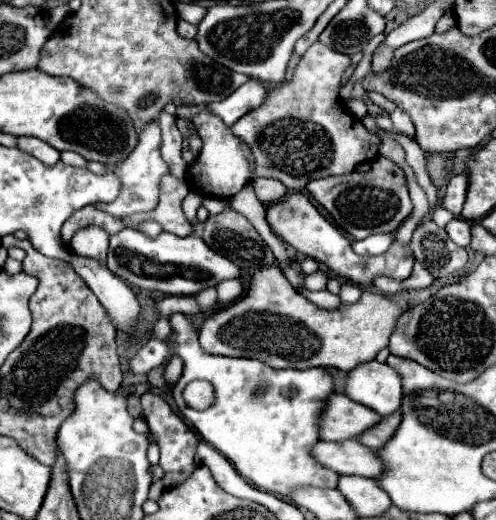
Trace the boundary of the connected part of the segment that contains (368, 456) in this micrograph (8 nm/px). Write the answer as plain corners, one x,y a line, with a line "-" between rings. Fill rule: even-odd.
320,441
314,447
314,457
328,469
340,475
362,475
378,479
384,473
384,463
374,449
360,445
358,441

